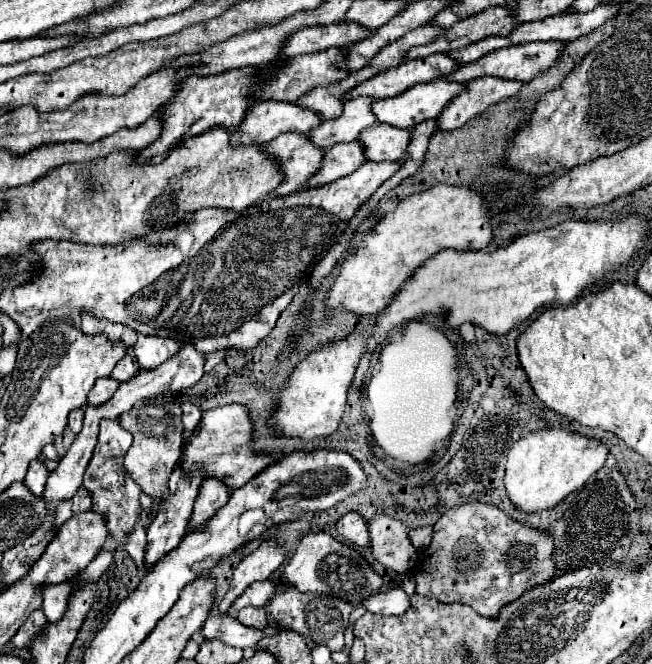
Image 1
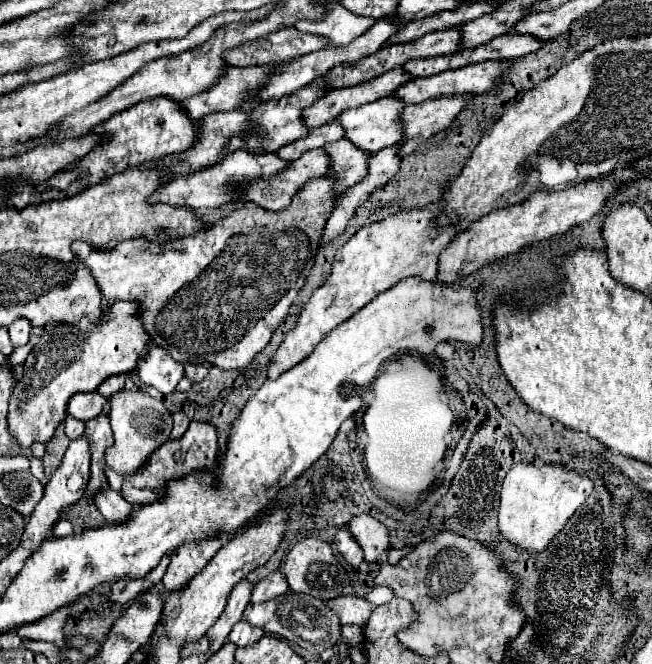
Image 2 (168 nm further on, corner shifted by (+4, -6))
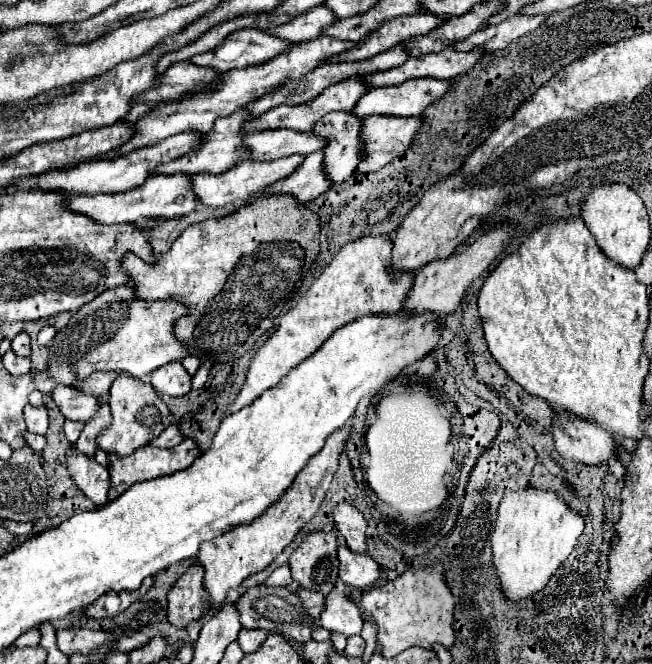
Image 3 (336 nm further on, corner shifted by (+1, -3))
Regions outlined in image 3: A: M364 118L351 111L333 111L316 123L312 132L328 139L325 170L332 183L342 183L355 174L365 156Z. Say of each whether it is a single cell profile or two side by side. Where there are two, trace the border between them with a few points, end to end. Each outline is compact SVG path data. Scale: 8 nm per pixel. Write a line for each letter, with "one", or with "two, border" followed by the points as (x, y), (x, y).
A: one

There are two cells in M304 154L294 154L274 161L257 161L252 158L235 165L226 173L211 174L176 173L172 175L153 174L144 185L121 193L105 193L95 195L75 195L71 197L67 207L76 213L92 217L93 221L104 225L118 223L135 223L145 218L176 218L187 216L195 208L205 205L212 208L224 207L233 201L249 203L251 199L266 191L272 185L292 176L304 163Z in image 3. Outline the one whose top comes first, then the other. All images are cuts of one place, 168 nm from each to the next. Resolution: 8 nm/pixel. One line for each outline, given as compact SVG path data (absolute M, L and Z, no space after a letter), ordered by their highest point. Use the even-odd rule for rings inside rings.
M294 154L274 161L257 161L250 158L248 161L242 161L239 165L235 165L226 173L198 173L193 175L192 179L194 193L196 193L200 205L212 208L224 207L227 203L232 203L233 201L249 203L251 199L266 191L272 185L292 176L292 173L299 169L304 161L304 154Z
M176 173L172 175L153 174L148 177L144 185L121 193L105 193L95 195L75 195L71 197L67 207L76 213L92 217L93 221L104 225L118 223L135 223L145 218L176 218L187 216L200 206L198 197L194 193L193 175Z

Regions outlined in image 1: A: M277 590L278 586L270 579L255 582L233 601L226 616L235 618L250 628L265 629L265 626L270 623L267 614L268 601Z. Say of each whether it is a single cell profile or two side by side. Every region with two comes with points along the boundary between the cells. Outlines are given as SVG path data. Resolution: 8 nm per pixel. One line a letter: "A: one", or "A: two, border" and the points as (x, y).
A: two, border (266, 608), (248, 605), (237, 613), (236, 618)

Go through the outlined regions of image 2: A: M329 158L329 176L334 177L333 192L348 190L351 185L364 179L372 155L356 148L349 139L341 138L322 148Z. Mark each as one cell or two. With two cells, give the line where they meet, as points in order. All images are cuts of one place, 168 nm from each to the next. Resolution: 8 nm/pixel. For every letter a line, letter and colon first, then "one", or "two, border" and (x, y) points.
A: one

